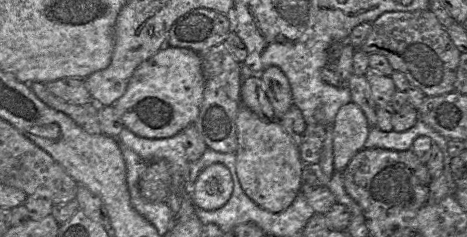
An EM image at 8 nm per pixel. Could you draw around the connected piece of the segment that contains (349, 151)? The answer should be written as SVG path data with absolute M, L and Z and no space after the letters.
M343 106L333 124L334 169L343 172L353 157L364 149L371 128L359 106Z

